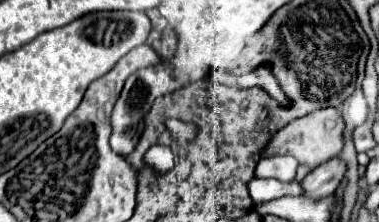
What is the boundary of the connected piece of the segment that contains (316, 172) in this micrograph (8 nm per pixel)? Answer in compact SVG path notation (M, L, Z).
M337 157L331 159L329 163L323 163L319 167L315 167L313 171L309 171L305 175L305 179L301 181L303 187L303 197L309 199L323 199L333 195L333 191L337 189L337 185L341 183L345 175L345 165L343 161L339 161Z

